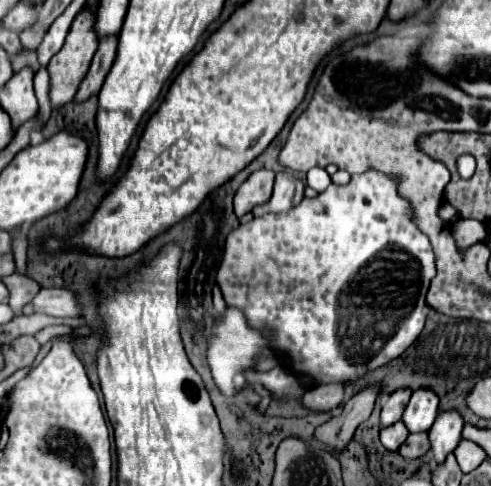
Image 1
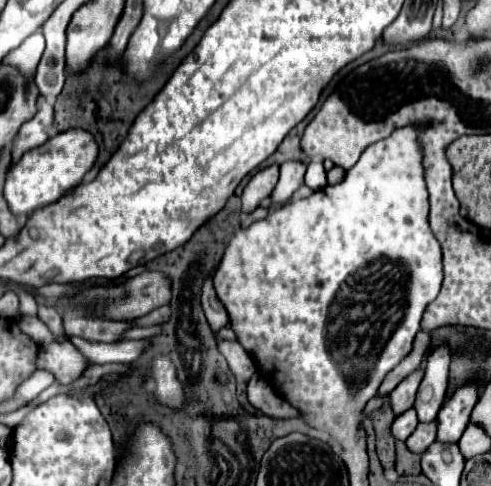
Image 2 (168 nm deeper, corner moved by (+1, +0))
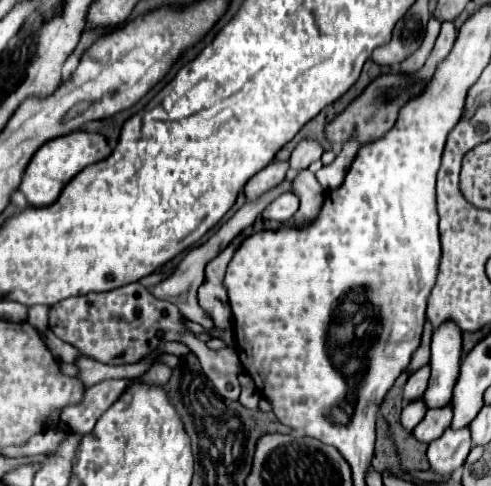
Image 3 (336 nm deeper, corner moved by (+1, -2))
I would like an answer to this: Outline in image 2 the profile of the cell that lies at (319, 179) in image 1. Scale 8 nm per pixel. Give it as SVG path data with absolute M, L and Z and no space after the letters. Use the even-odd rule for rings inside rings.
M311 161L307 165L307 173L305 173L305 185L311 187L313 191L319 191L321 187L327 185L327 175L323 169L321 161Z

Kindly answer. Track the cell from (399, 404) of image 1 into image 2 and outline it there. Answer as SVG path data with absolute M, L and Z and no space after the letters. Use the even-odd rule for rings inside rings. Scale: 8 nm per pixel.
M417 369L417 371L413 371L409 377L405 377L405 379L389 393L389 403L391 403L395 415L401 415L401 413L405 413L407 409L413 407L415 393L417 393L417 387L419 387L421 379L423 379L423 371Z

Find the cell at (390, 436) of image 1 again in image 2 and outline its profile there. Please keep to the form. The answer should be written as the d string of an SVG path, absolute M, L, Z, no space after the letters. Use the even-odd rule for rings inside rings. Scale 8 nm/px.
M413 409L397 415L395 421L393 421L393 425L391 425L391 435L393 435L393 439L395 439L395 441L405 441L405 439L415 431L417 423L419 423L419 421L417 421Z

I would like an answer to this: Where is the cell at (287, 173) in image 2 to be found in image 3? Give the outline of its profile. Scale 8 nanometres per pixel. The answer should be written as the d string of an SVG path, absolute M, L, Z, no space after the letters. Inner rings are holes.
M303 139L303 141L295 147L289 163L291 163L293 169L305 169L305 167L309 167L313 161L321 159L321 153L323 153L323 147L321 147L315 139Z

